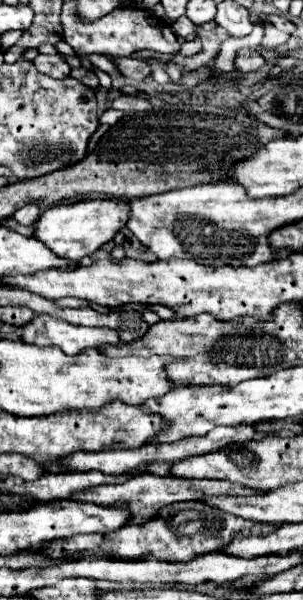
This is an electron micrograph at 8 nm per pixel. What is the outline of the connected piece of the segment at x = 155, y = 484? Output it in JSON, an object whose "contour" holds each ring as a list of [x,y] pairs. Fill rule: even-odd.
{"contour":[[[136,475],[130,477],[122,485],[104,485],[104,487],[92,487],[92,491],[82,491],[80,495],[74,495],[72,499],[80,499],[86,503],[102,503],[102,505],[128,505],[132,511],[130,523],[146,523],[152,517],[160,513],[162,507],[178,503],[178,501],[202,501],[208,495],[254,495],[258,491],[244,487],[240,483],[230,481],[212,481],[212,479],[180,479],[180,477],[156,477],[156,475]]]}

